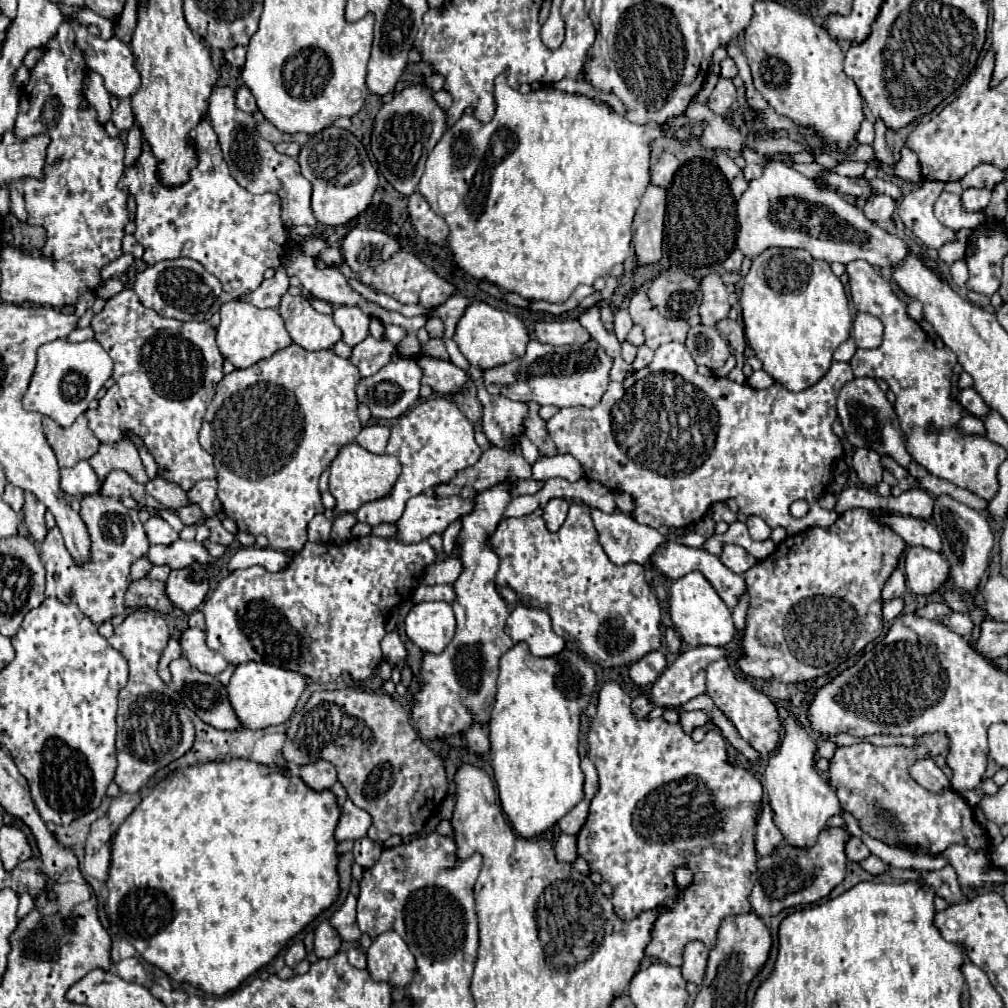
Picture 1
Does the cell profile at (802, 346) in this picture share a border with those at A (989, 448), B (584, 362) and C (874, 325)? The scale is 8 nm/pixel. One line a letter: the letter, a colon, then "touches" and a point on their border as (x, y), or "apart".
A: touches (849, 297)
B: apart
C: touches (852, 325)

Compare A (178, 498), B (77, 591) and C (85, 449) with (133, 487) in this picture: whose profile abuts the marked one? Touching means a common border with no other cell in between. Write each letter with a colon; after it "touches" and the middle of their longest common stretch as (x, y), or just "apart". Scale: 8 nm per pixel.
A: touches (153, 497)
B: touches (109, 496)
C: apart

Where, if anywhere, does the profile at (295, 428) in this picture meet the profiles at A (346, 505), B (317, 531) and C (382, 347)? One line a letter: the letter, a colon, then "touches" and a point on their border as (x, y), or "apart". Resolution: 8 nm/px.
A: touches (337, 451)
B: touches (309, 523)
C: touches (355, 366)

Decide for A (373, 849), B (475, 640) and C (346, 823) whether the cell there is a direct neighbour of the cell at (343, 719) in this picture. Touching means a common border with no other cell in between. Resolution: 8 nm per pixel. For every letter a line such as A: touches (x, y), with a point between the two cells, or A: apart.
A: touches (373, 840)
B: touches (414, 725)
C: touches (363, 810)

